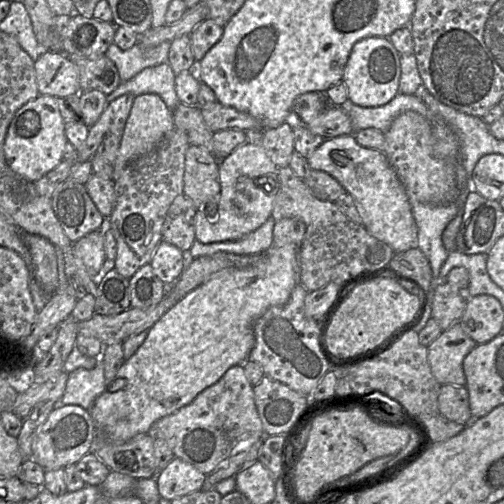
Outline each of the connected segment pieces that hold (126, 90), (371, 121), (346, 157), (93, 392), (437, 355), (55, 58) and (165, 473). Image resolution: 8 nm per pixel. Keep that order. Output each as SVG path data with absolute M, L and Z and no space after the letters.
M168 63L145 68L132 79L122 82L107 95L107 101L110 103L124 94L134 96L156 94L173 111L181 103L175 90L175 76Z
M398 93L388 103L378 107L361 107L347 100L340 107L346 112L351 120L353 132L364 128L375 128L383 134L389 129L396 117L406 111L416 112L432 125L442 119L433 113L414 94Z
M353 134L341 135L324 139L307 161L311 169L334 177L352 196L369 234L390 246L394 253L417 248L418 228L409 198L382 151L362 147Z
M101 359L92 369L79 368L69 373L65 392L58 405L78 405L88 410L105 391L106 381Z
M456 322L441 332L428 347L431 372L441 385L466 386L463 361L478 345Z
M47 51L34 67L40 95L64 98L80 93L79 69L65 53Z
M175 457L156 474L155 481L161 498L172 501L202 490L206 476L191 464Z

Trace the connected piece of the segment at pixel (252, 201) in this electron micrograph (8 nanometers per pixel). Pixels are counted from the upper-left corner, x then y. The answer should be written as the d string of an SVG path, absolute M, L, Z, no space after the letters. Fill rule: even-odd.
M253 137L219 160L219 181L221 190L216 215L206 215L206 203L202 203L195 214L195 238L204 244L241 239L271 217L278 192L278 167L257 137Z

